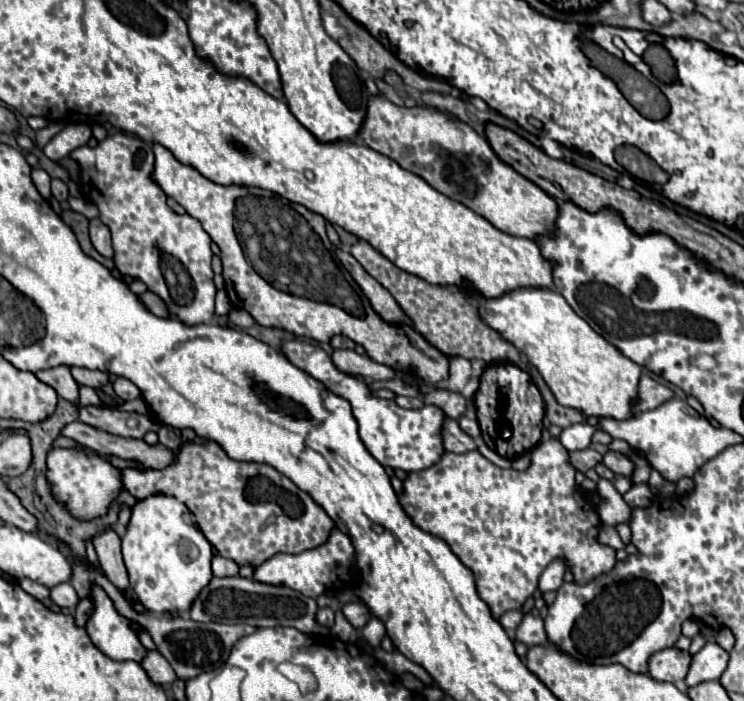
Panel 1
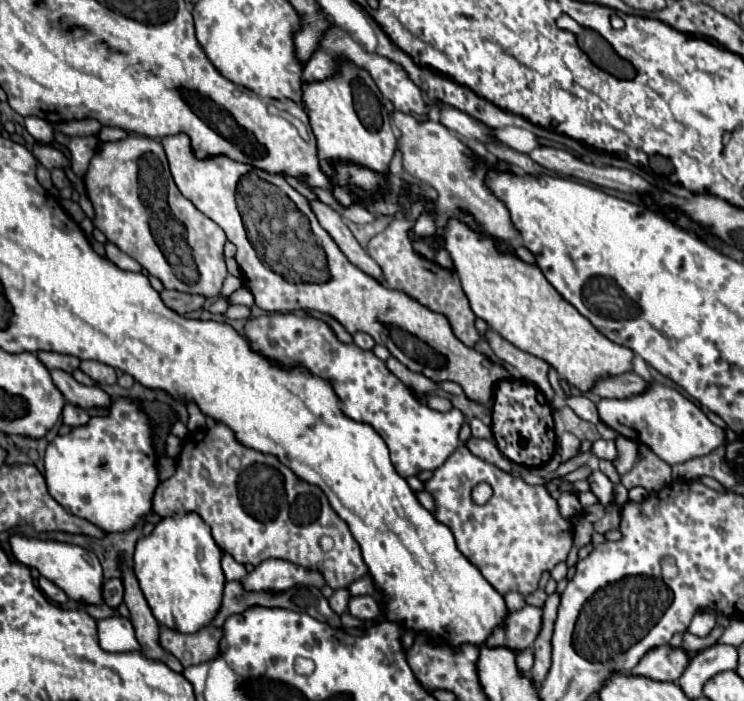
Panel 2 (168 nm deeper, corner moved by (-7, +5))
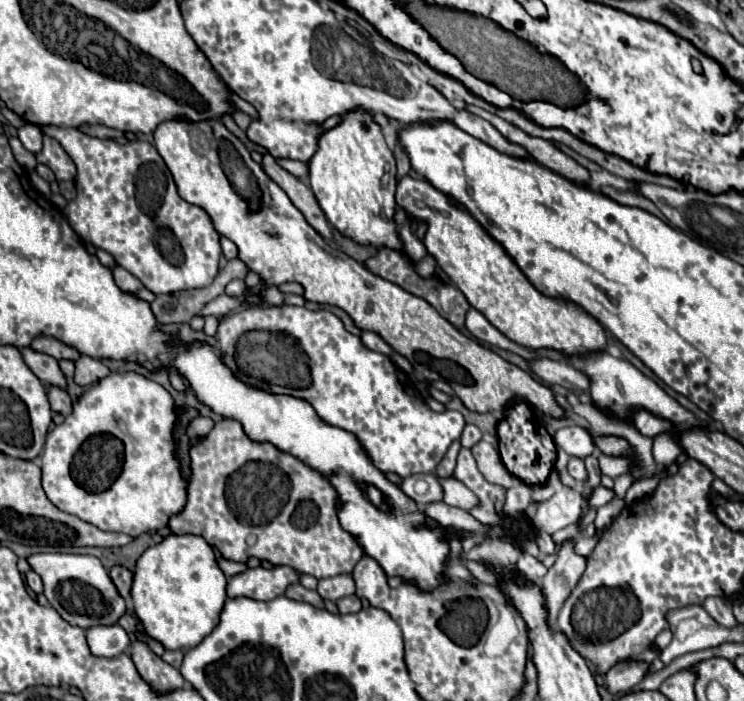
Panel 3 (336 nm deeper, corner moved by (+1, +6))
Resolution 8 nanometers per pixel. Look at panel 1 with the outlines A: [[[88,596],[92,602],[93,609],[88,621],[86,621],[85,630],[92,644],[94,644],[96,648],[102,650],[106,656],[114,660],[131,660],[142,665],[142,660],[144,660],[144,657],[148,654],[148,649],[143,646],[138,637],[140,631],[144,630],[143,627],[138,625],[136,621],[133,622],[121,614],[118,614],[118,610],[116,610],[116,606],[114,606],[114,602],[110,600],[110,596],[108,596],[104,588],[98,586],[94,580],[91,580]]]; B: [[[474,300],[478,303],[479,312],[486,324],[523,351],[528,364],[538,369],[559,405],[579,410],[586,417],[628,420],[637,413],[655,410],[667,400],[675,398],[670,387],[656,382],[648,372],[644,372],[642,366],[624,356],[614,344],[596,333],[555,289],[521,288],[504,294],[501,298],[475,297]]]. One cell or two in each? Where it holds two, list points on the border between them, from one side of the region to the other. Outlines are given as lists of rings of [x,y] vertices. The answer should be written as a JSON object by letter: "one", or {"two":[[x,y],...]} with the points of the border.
{"A":"one","B":{"two":[[644,372],[639,378],[637,387],[637,402],[634,406],[636,413]]}}

